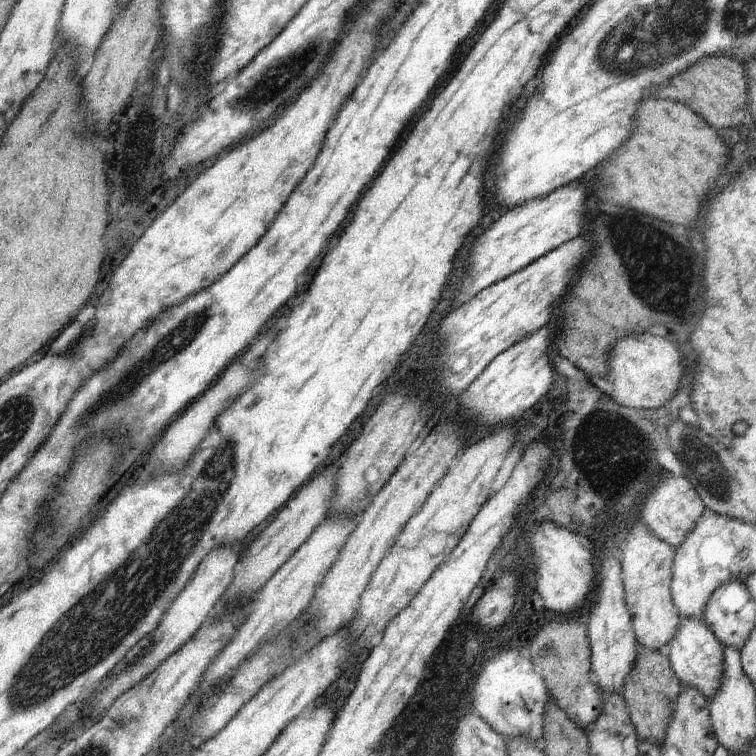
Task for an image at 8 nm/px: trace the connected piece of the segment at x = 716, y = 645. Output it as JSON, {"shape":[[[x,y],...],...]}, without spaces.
{"shape":[[[693,617],[682,618],[678,636],[670,642],[666,653],[684,685],[699,691],[707,702],[718,694],[724,674],[723,646],[703,621]]]}

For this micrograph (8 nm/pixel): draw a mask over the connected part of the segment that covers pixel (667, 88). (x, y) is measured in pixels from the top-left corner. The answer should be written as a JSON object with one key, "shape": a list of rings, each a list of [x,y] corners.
{"shape":[[[725,55],[706,57],[685,73],[656,87],[656,96],[685,103],[695,114],[698,114],[708,125],[725,131],[738,127],[749,120],[748,106],[748,76],[746,66],[739,60]]]}

